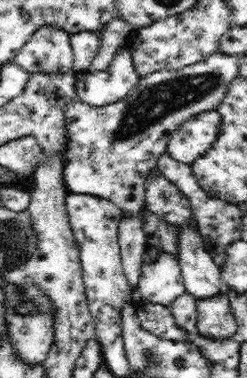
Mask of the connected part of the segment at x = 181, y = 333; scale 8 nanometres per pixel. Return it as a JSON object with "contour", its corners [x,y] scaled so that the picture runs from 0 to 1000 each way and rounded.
{"contour":[[[575,796],[551,812],[551,825],[571,868],[615,876],[644,894],[737,897],[761,905],[761,894],[773,892],[765,881],[713,860],[704,833],[696,833],[684,810]]]}

